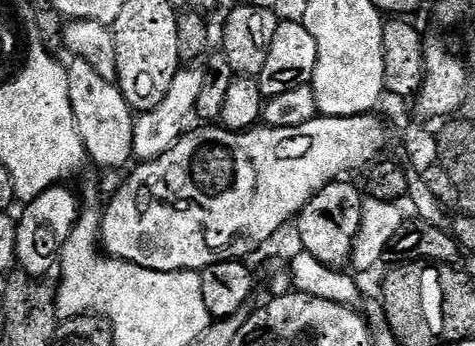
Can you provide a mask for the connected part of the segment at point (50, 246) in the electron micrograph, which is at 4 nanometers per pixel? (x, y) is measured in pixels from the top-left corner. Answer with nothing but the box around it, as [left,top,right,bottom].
[16,184,81,279]

